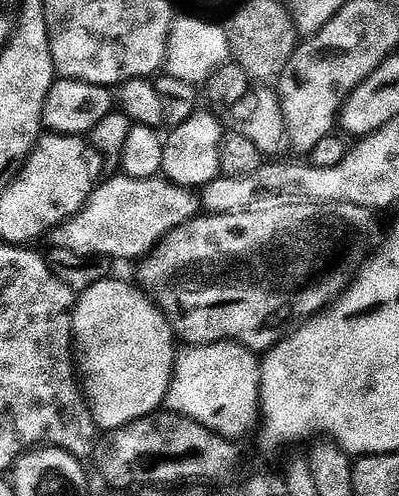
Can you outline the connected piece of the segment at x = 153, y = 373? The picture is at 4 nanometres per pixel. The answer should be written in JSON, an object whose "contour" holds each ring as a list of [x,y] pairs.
{"contour":[[[112,276],[106,282],[93,284],[78,295],[75,313],[71,316],[73,350],[77,355],[77,370],[81,375],[81,389],[91,410],[91,419],[100,431],[110,432],[129,426],[156,413],[164,405],[171,379],[175,373],[177,339],[167,323],[167,317],[156,306],[154,299],[138,285],[118,282]]]}

